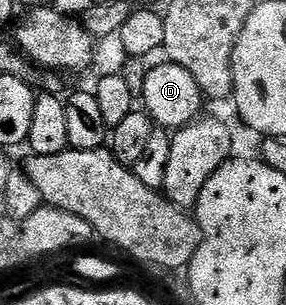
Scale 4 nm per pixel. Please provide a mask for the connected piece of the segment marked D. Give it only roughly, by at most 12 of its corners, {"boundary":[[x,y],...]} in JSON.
{"boundary":[[152,64],[141,104],[110,130],[109,148],[134,167],[157,126],[184,129],[204,112],[185,67]]}

